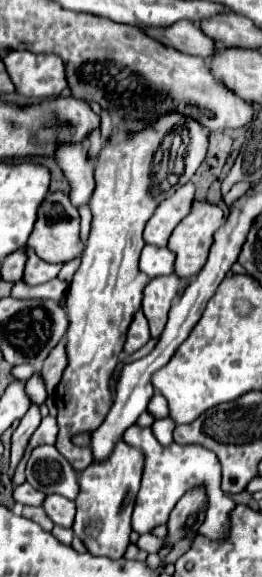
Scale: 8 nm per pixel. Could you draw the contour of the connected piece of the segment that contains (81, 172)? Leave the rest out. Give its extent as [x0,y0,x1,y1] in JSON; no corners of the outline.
[56,144,94,206]

